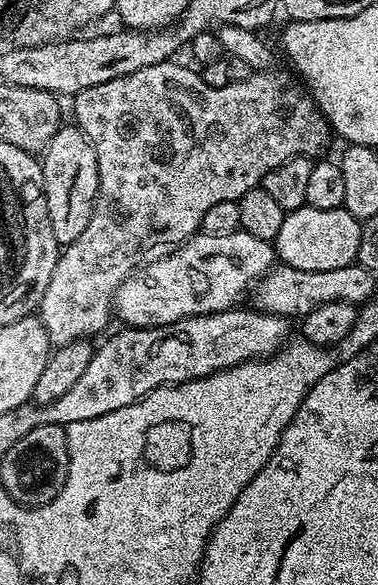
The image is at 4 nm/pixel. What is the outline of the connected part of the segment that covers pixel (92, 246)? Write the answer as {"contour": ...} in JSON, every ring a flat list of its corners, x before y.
{"contour":[[178,61,160,63,159,65,147,65,147,69,139,69,136,73,127,73,127,77,115,77,111,81,103,81,103,85,91,85,91,89,83,89,79,94,72,96,73,115,76,126,91,141,95,149,95,157,99,165,99,189,97,190,97,203,91,213,91,221,75,241,64,244,63,250,57,256,57,264,51,273,51,281,43,293,39,304,39,318,43,329,47,329,47,337,53,347,62,347,71,341,89,339,97,335,112,320,115,315,115,293,119,285,128,279,130,275,138,270,137,262,141,254,148,247,161,247,164,243,180,245,187,239,192,239,201,230,203,213,211,209,211,205,219,205,219,201,239,200,248,190,258,186,261,178,271,169,283,165,283,161,291,161,300,155,316,156,316,151,321,151,329,143,331,128,324,115,320,114,312,95,304,86,296,82,285,84,279,76,274,73,255,73,249,80,241,82,229,82,222,87,207,85,203,81,200,70,192,66,184,67]]}

